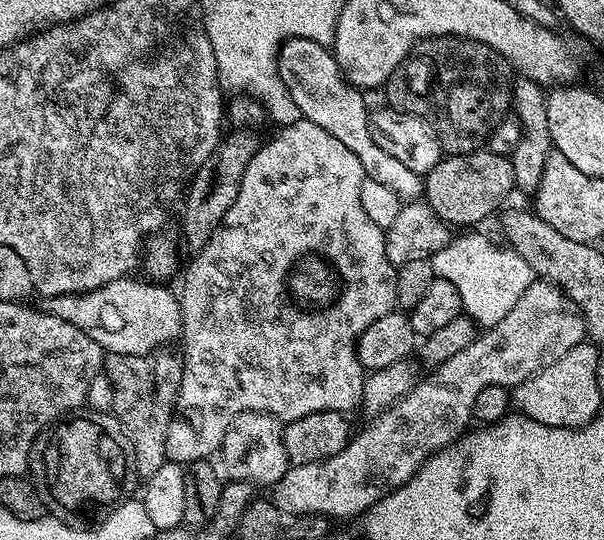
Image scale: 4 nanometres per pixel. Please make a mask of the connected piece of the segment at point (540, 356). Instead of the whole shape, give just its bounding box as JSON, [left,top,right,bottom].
[270,280,585,519]

